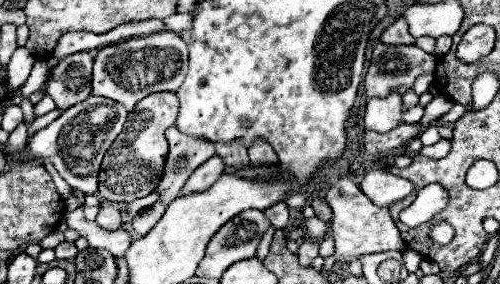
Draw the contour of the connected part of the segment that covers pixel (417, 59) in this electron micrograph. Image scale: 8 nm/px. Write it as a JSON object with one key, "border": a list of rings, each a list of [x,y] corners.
{"border":[[[378,43],[374,47],[372,59],[370,59],[370,69],[366,73],[366,95],[368,97],[388,97],[390,93],[400,93],[404,95],[406,91],[412,89],[412,83],[416,81],[418,75],[422,73],[430,73],[436,67],[436,57],[422,51],[416,45],[386,45],[386,43]]]}

